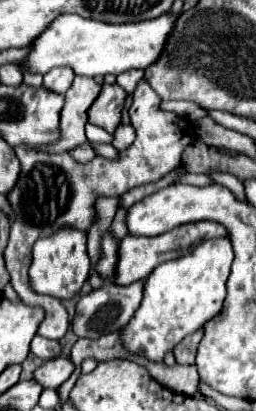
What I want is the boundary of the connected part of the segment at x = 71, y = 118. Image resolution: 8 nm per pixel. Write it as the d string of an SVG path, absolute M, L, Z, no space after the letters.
M74 77L74 83L70 91L66 91L66 105L62 109L62 119L60 119L60 133L62 139L54 143L54 147L36 147L46 153L60 153L60 151L70 151L82 143L86 143L84 135L84 125L88 123L88 109L100 95L102 85L96 83L90 77Z

